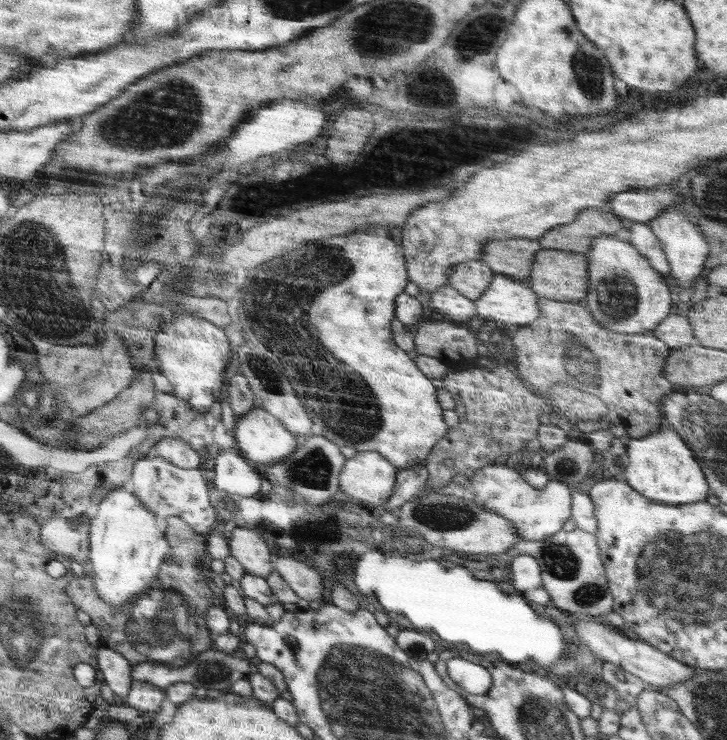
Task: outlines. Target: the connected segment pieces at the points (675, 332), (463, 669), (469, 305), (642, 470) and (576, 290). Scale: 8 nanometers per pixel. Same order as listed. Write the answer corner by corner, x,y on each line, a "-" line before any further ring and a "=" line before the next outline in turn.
675,312
664,318
650,333
672,349
679,349
696,343
688,317
=
452,658
448,662
448,674
455,684
470,694
484,694
492,685
493,678
482,666
464,658
=
448,284
430,294
431,305
453,321
476,321
476,303
=
663,422
660,432
656,434
627,440
626,456
630,462
622,470
620,477
624,478
636,492
654,502
690,504
706,501
709,493
708,483
698,462
694,460
694,454
687,447
680,435
=
542,249
534,254
532,272
526,280
539,297
555,301
576,303
585,298
588,292
588,257
577,252
556,249

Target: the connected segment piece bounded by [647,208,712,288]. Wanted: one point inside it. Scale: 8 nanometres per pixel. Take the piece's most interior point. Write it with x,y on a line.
686,250

